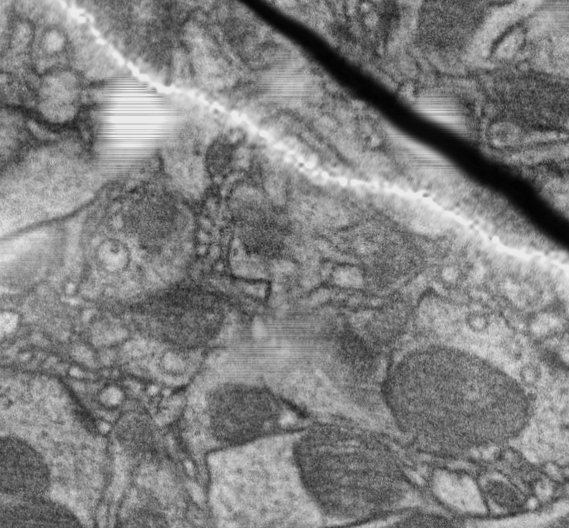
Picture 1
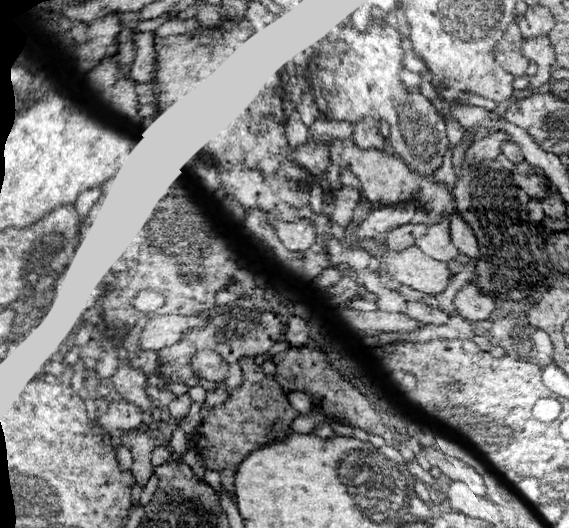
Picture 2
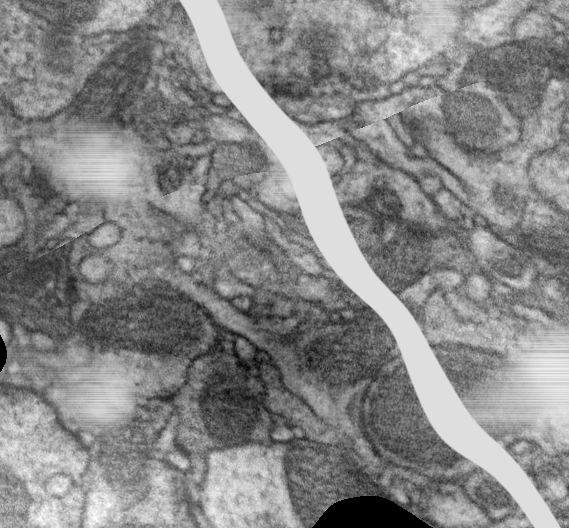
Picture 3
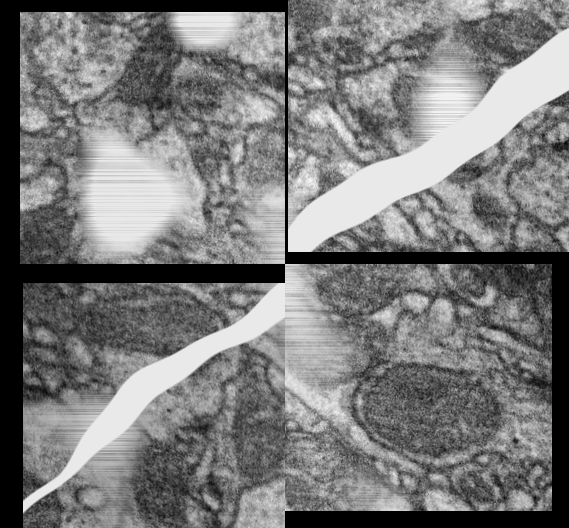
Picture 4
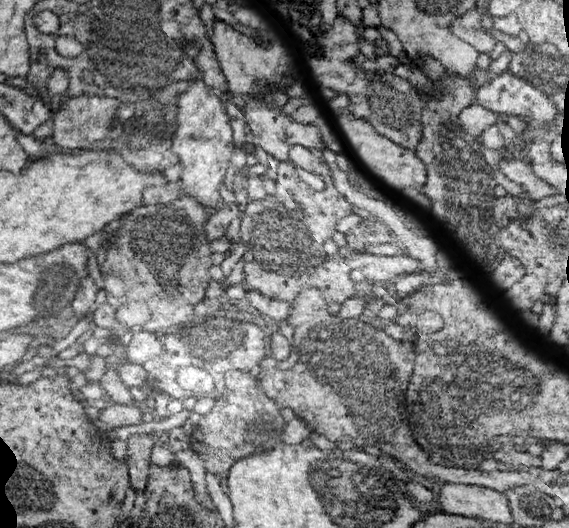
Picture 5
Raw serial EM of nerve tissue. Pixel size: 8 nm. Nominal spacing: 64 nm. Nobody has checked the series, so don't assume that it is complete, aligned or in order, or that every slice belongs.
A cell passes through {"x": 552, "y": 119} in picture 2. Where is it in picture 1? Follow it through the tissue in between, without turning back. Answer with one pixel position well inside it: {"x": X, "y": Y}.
{"x": 502, "y": 133}

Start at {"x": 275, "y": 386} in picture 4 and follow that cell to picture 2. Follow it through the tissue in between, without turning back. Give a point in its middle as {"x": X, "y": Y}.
{"x": 297, "y": 333}

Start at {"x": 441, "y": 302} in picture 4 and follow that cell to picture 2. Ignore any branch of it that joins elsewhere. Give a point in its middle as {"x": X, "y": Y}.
{"x": 472, "y": 305}

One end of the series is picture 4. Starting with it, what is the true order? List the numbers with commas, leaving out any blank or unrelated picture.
4, 3, 1, 5, 2

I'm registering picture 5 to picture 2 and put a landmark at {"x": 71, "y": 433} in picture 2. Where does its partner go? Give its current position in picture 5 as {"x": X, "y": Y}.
{"x": 64, "y": 431}

